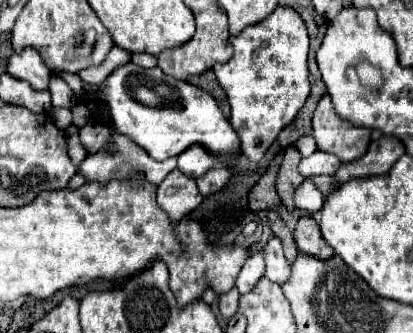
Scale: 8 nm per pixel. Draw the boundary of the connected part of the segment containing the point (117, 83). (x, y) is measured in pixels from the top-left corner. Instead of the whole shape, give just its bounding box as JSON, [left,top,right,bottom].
[55,63,239,165]

